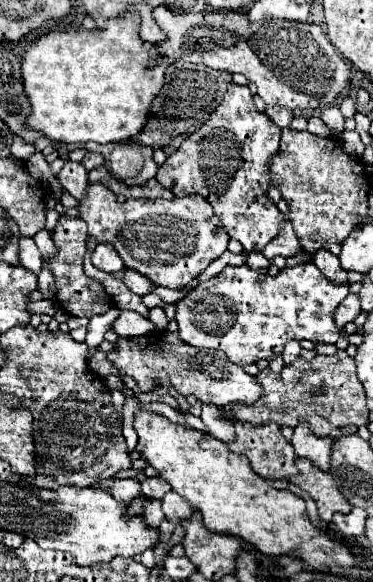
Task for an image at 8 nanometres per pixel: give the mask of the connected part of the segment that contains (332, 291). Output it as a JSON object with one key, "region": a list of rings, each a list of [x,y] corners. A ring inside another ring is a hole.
{"region":[[[311,261],[285,267],[279,275],[261,275],[247,265],[225,267],[217,277],[199,283],[177,303],[181,341],[199,349],[221,349],[235,365],[271,359],[289,339],[335,343],[341,335],[333,313],[349,295],[349,283],[333,285]]]}

